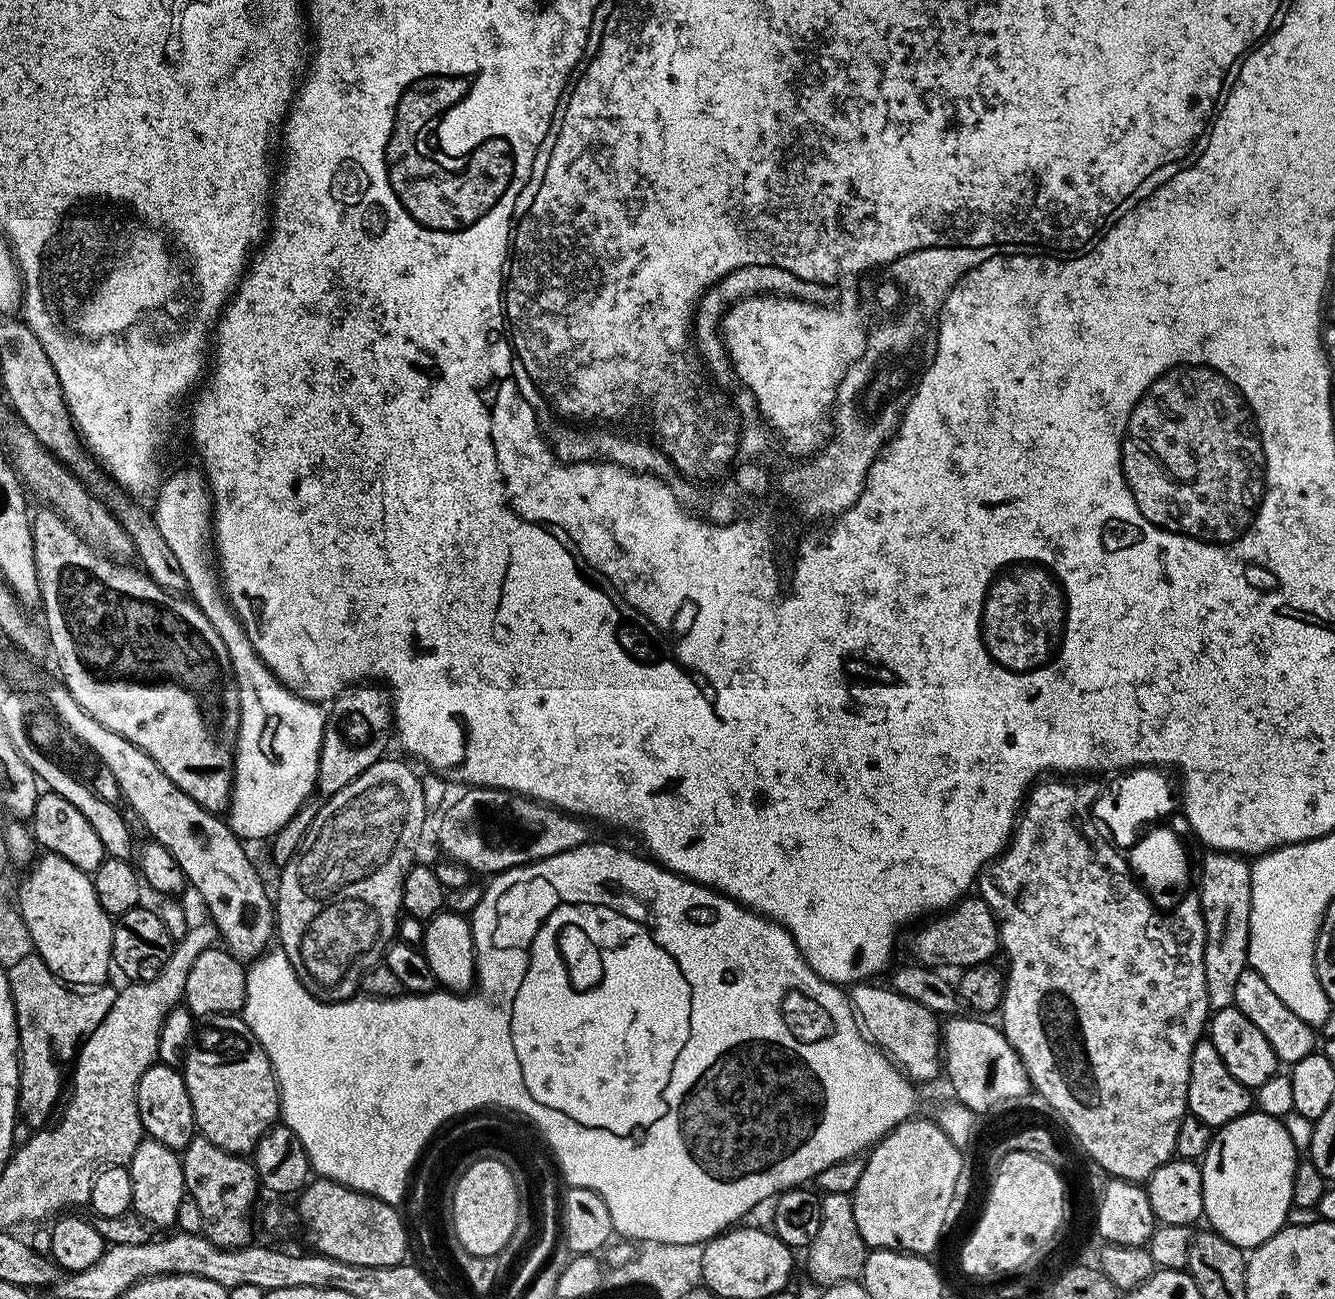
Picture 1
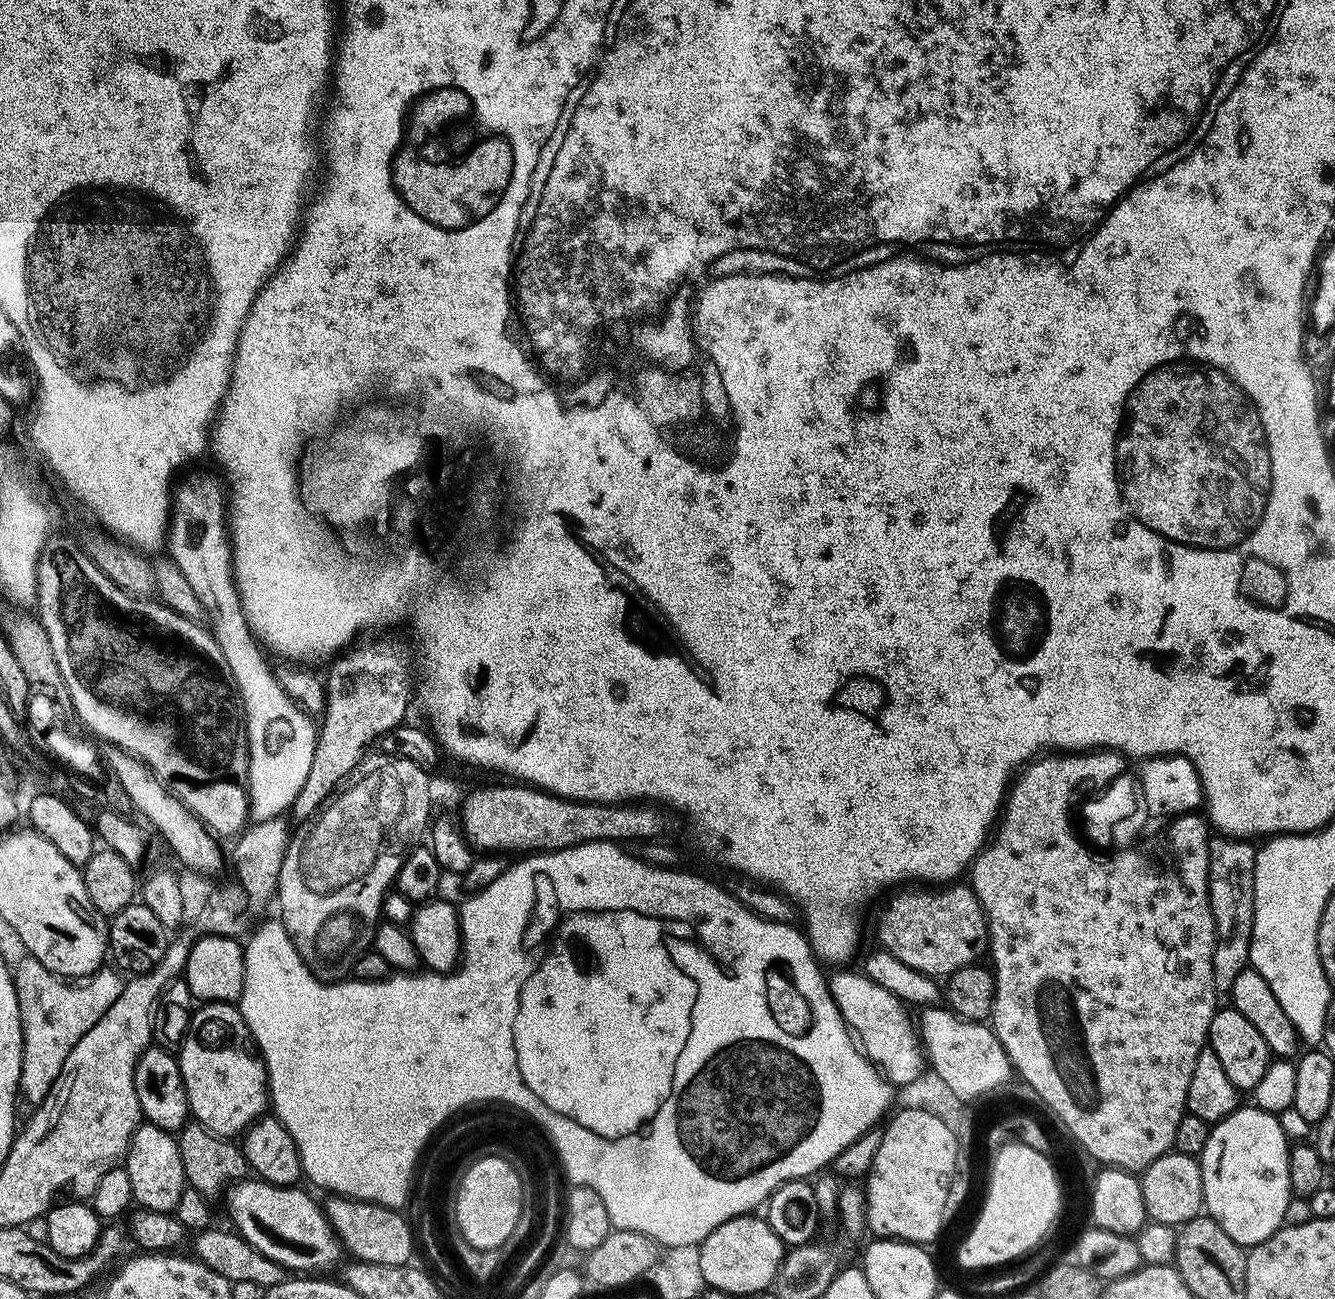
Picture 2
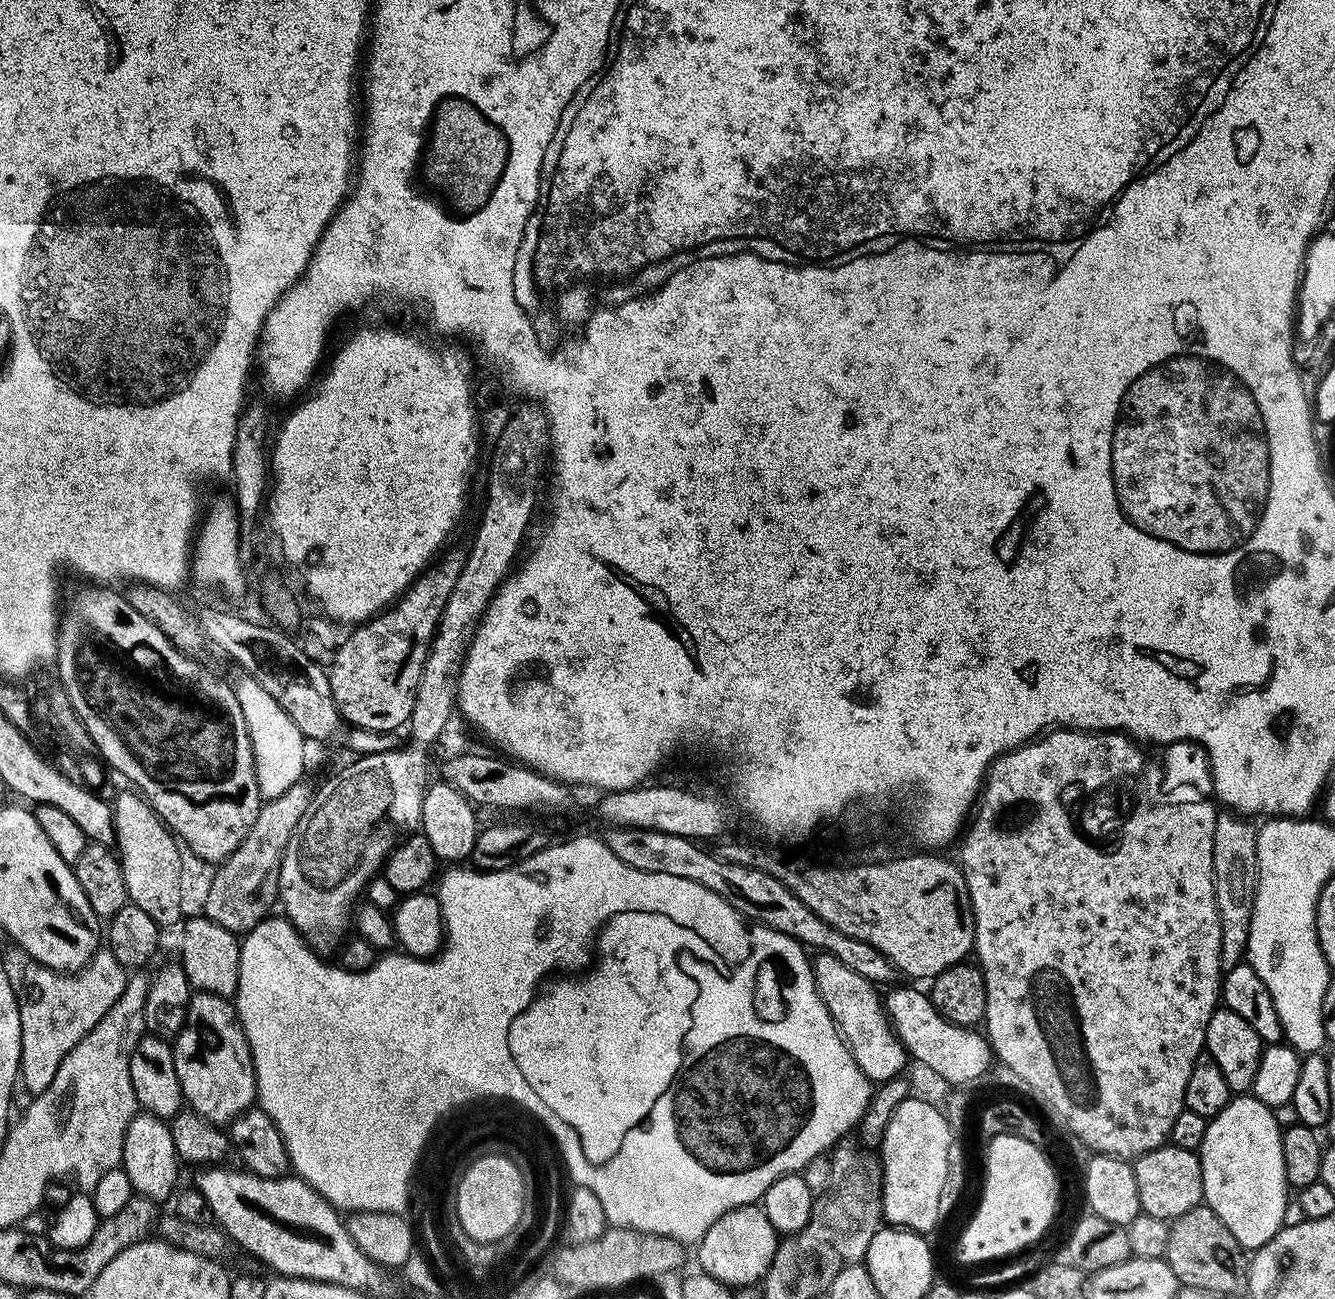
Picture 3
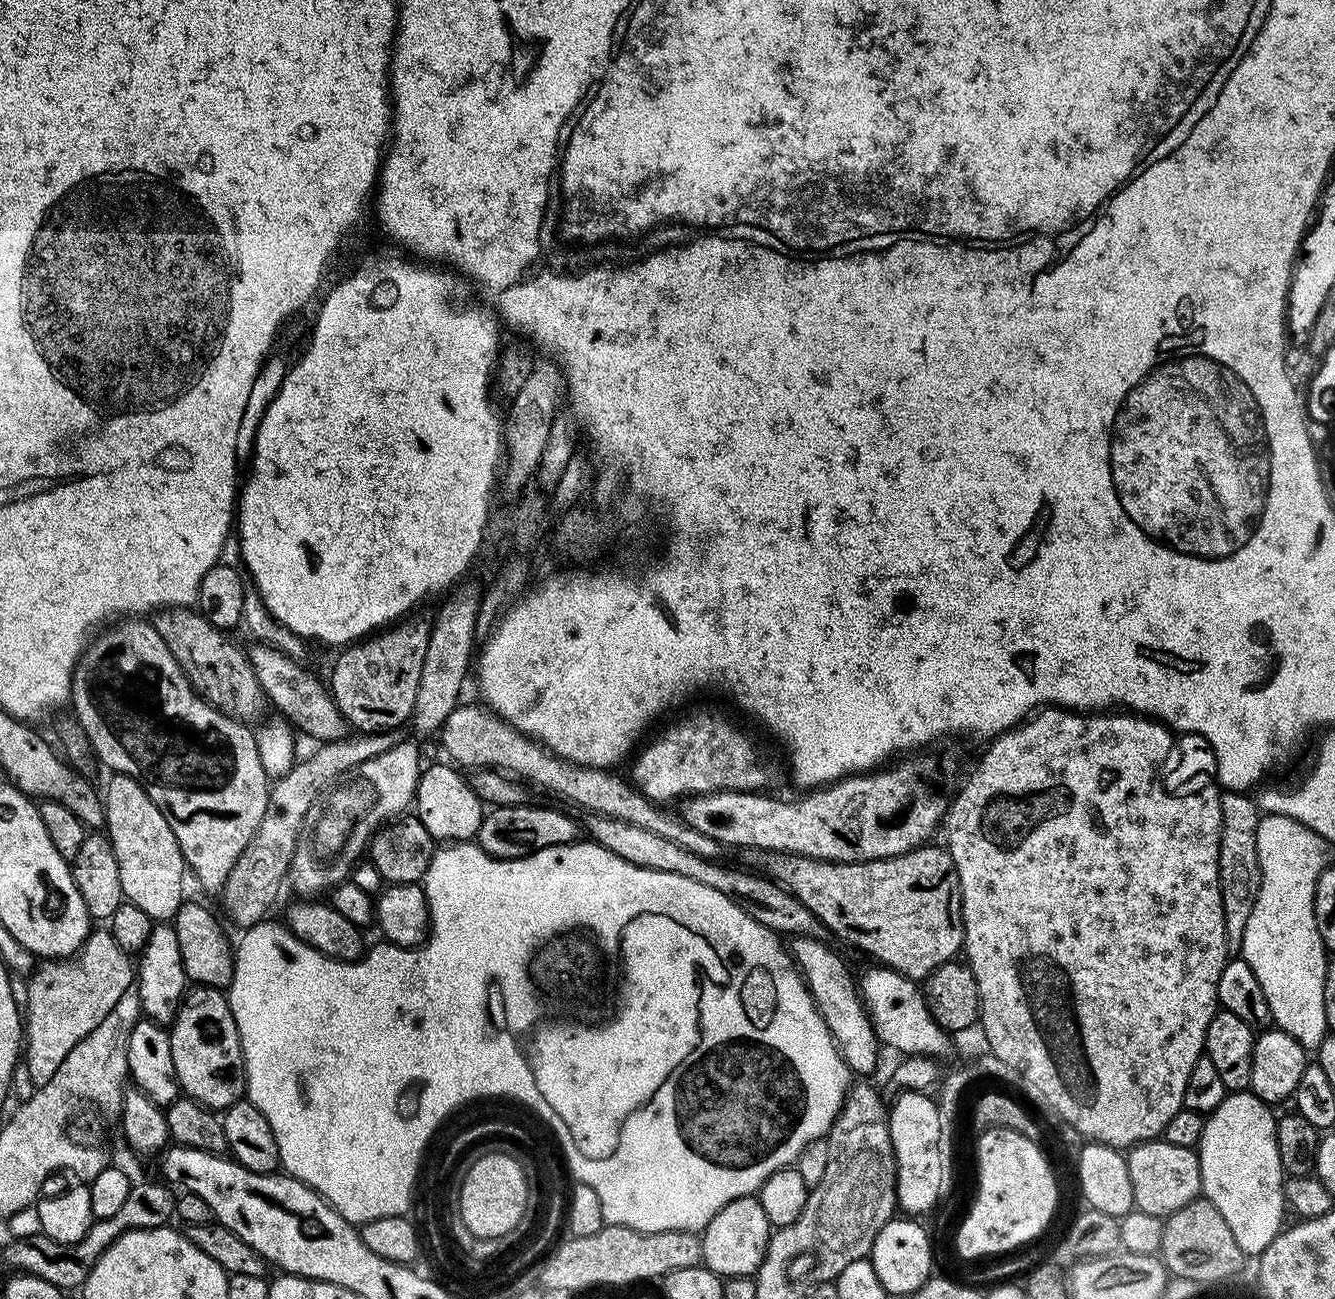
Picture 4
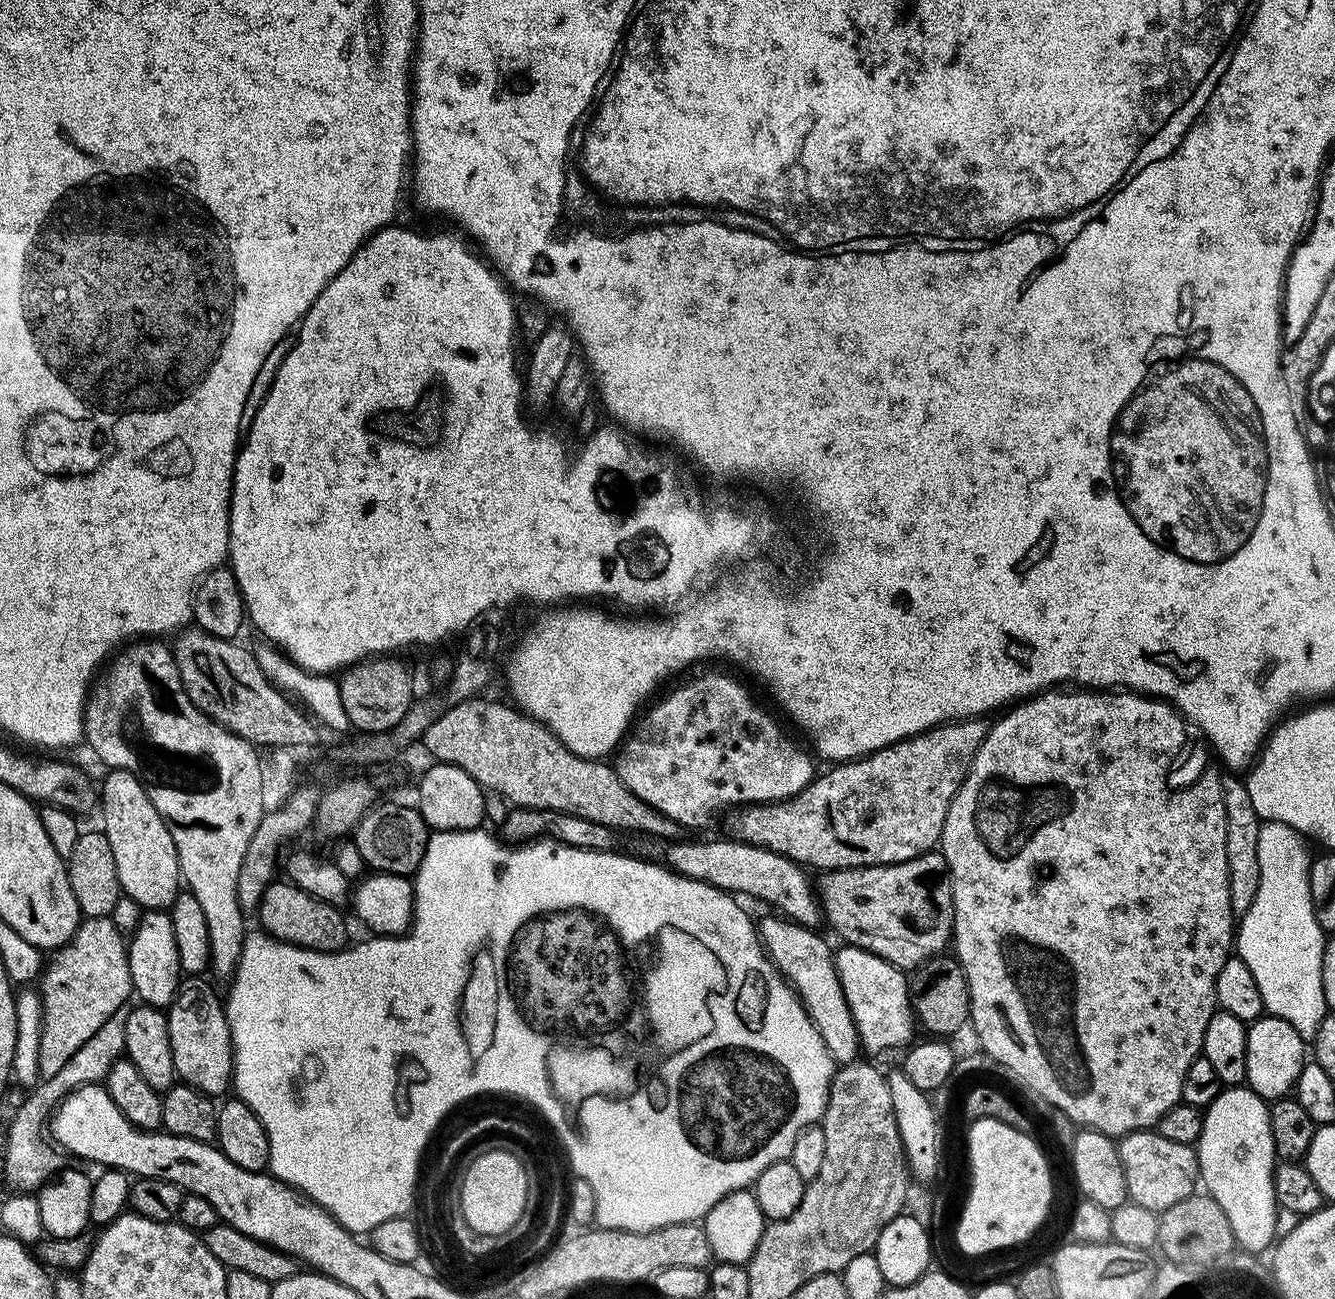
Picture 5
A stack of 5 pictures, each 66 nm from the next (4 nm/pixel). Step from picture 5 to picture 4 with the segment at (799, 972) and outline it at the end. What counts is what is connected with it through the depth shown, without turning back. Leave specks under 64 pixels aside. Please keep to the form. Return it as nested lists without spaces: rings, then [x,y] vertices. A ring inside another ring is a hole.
[[[797,936],[791,941],[790,951],[800,975],[804,978],[804,985],[808,988],[816,1009],[820,1011],[821,1018],[826,1022],[849,1073],[856,1075],[857,1072],[860,1075],[857,1077],[868,1078],[876,1068],[876,1032],[872,1029],[868,1012],[864,1009],[864,999],[860,997],[854,972],[852,976],[847,962],[830,945],[831,943],[822,940]]]

